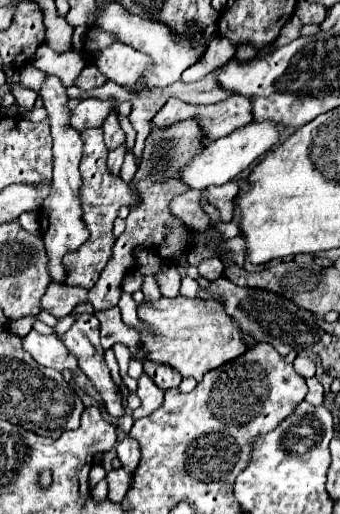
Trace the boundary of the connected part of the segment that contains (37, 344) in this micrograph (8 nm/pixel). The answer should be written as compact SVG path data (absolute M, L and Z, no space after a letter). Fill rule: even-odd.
M29 331L23 337L23 349L27 353L31 353L31 357L37 363L41 363L43 367L51 367L57 371L63 371L63 369L77 371L77 367L79 367L75 355L71 355L65 349L65 345L61 343L61 339L55 333L41 335L37 331Z

